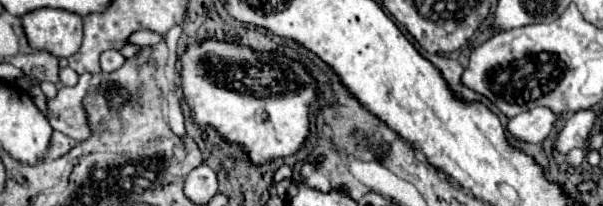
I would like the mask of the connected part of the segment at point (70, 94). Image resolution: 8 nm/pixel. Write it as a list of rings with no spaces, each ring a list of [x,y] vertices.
[[[85,73],[79,77],[79,83],[75,87],[59,87],[57,95],[53,99],[47,99],[47,121],[55,131],[61,131],[63,135],[73,137],[75,141],[83,141],[91,135],[87,115],[81,103],[89,87],[89,81],[91,75]]]

